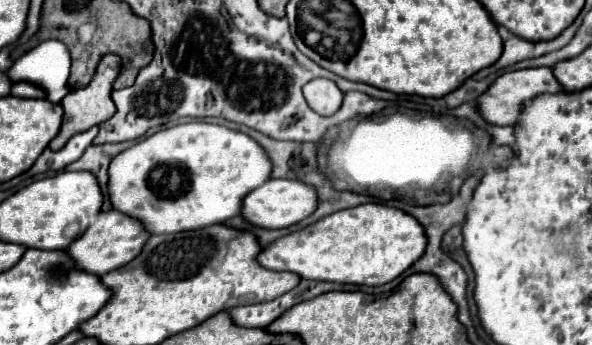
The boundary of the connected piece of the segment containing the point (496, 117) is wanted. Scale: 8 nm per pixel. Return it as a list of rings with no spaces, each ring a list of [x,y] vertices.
[[[538,67],[538,69],[518,69],[510,73],[502,73],[476,101],[478,113],[484,121],[492,125],[514,125],[524,109],[524,101],[538,97],[542,93],[556,93],[562,91],[562,85],[552,75],[550,67]]]

